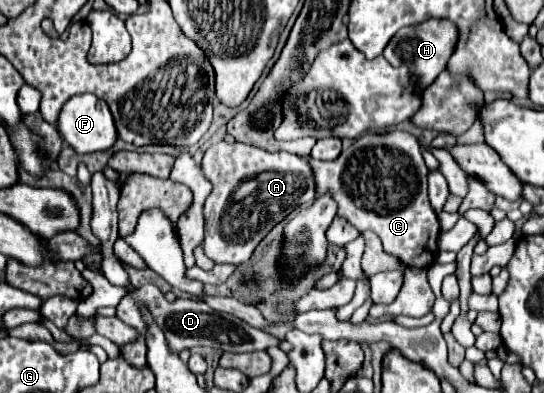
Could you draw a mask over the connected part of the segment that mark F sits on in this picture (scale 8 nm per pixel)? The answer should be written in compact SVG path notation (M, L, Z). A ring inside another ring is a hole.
M80 94L72 96L60 110L58 116L58 132L62 140L72 146L78 154L88 154L88 152L98 152L98 150L108 150L114 140L116 140L116 126L110 114L110 108L104 100L96 98L94 94Z

